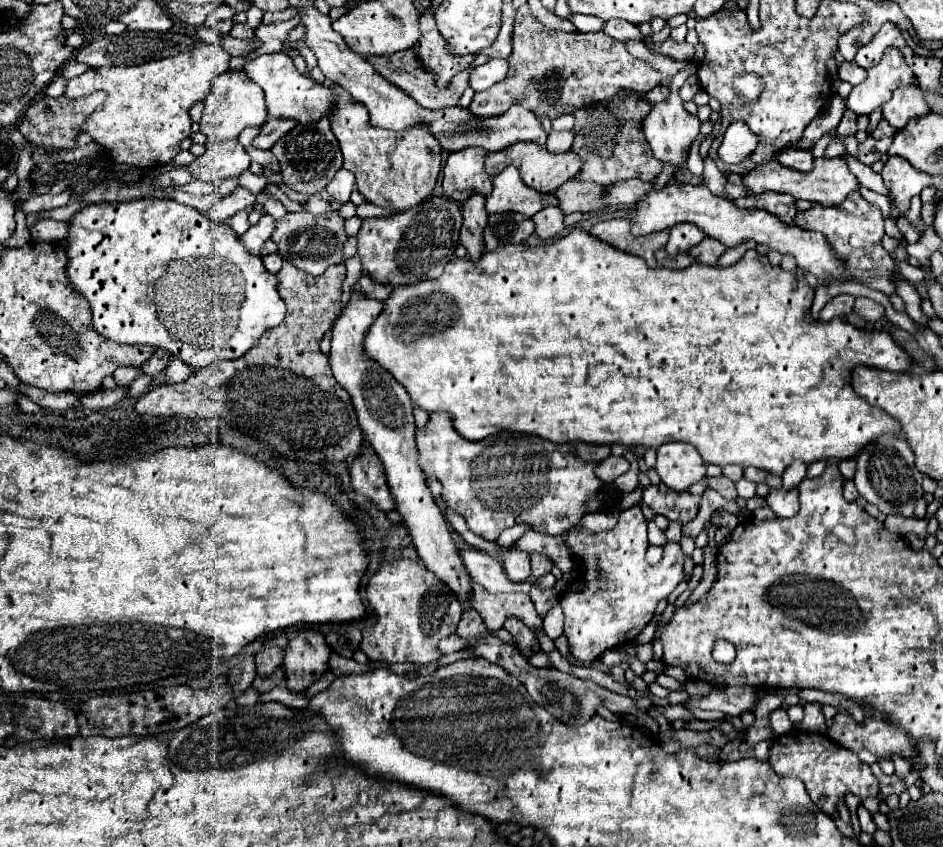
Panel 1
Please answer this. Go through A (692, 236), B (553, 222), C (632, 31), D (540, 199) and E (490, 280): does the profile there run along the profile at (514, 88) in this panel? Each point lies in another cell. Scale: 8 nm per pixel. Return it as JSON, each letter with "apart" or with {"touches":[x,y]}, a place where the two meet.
{"A":"apart","B":"apart","C":{"touches":[615,37]},"D":"apart","E":"apart"}

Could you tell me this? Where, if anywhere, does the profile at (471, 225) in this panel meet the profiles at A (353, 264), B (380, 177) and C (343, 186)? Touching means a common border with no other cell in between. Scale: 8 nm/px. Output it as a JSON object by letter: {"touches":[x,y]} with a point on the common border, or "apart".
{"A":"apart","B":"apart","C":"apart"}

